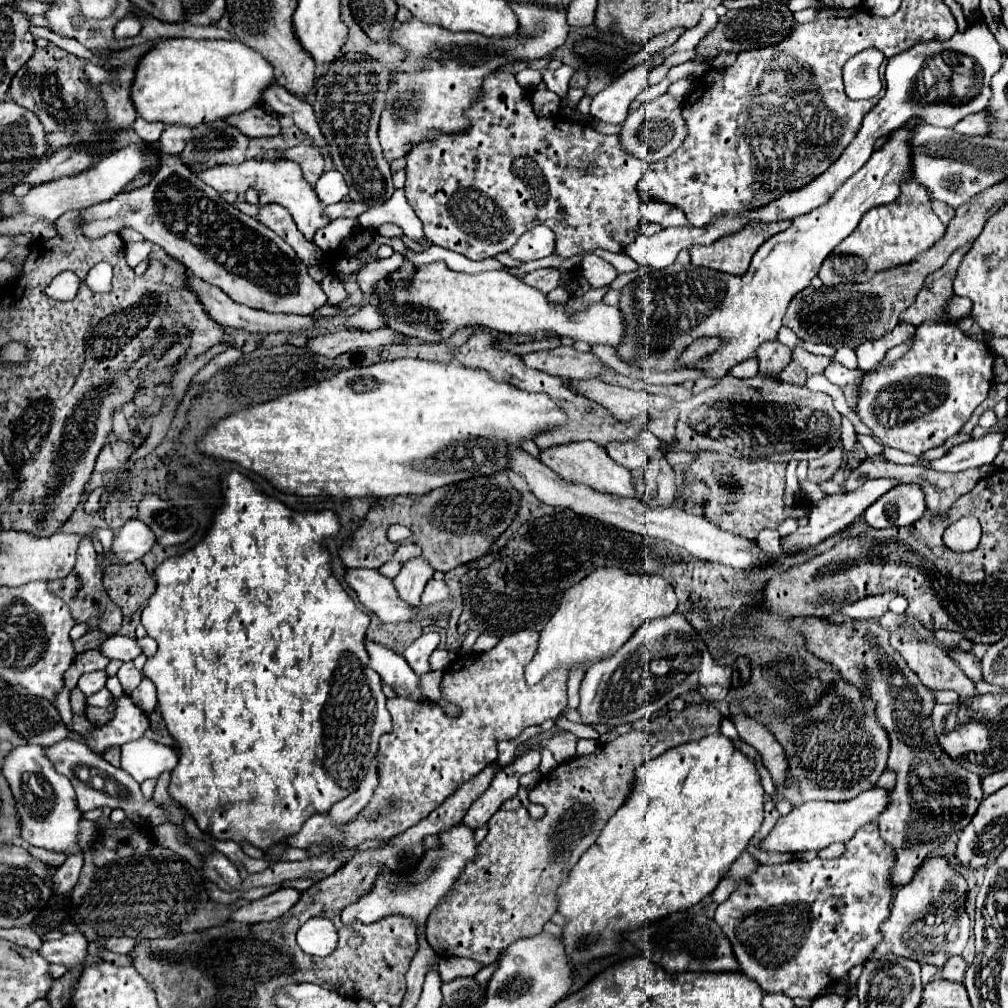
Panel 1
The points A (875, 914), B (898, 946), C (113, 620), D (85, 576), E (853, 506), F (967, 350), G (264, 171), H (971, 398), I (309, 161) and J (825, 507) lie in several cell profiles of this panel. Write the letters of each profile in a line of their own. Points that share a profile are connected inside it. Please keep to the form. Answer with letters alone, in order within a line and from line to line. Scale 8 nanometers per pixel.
A
B
C D
E J
F H
G
I

